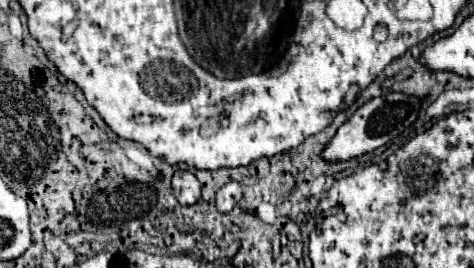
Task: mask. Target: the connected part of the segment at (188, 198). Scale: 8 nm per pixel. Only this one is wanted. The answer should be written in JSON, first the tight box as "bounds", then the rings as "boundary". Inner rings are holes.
{"bounds":[172,171,200,205],"boundary":[[[176,171],[172,177],[172,191],[180,205],[194,205],[200,199],[200,183],[190,171]]]}

